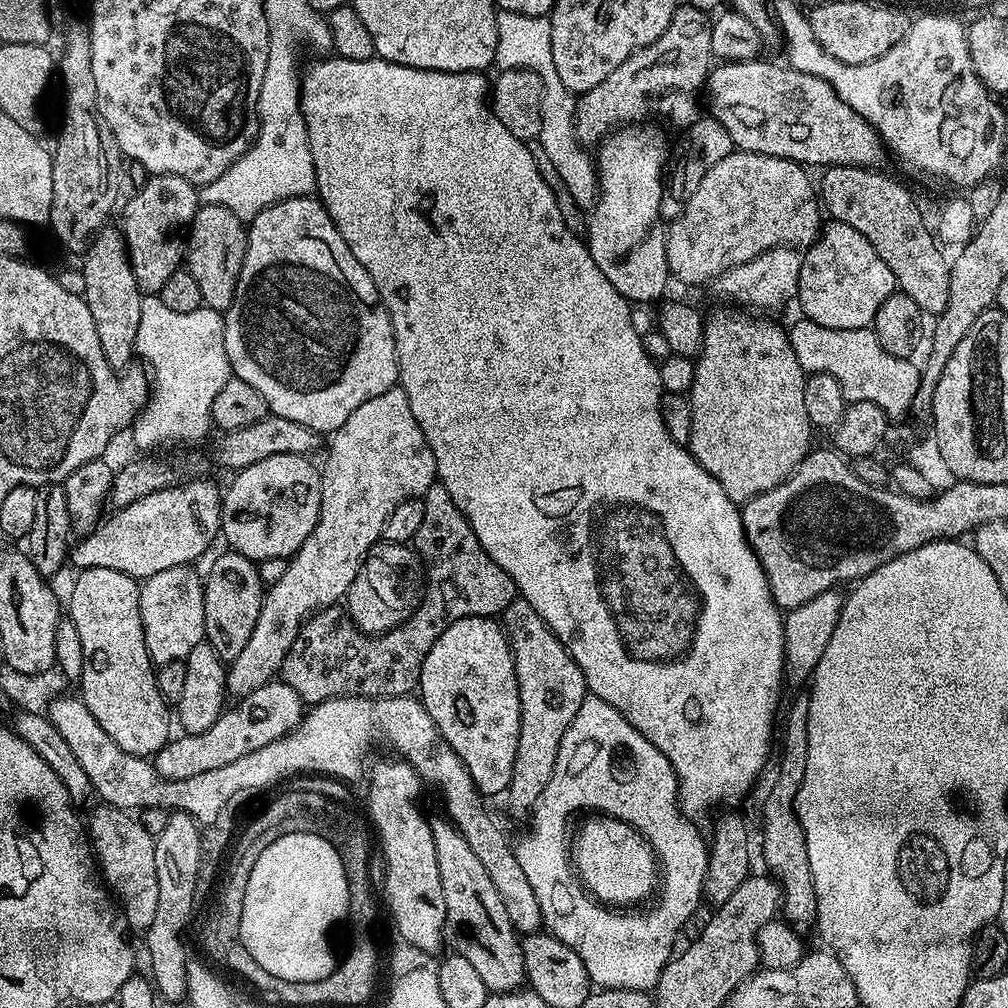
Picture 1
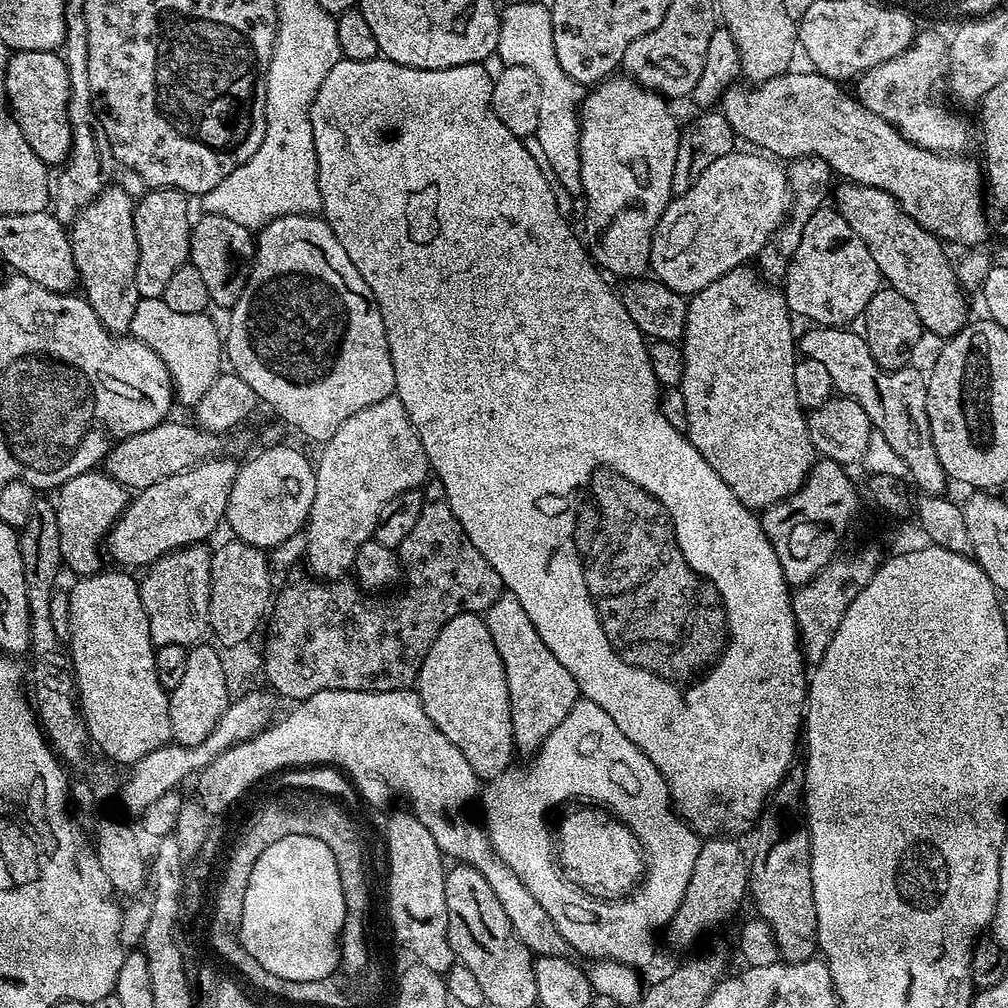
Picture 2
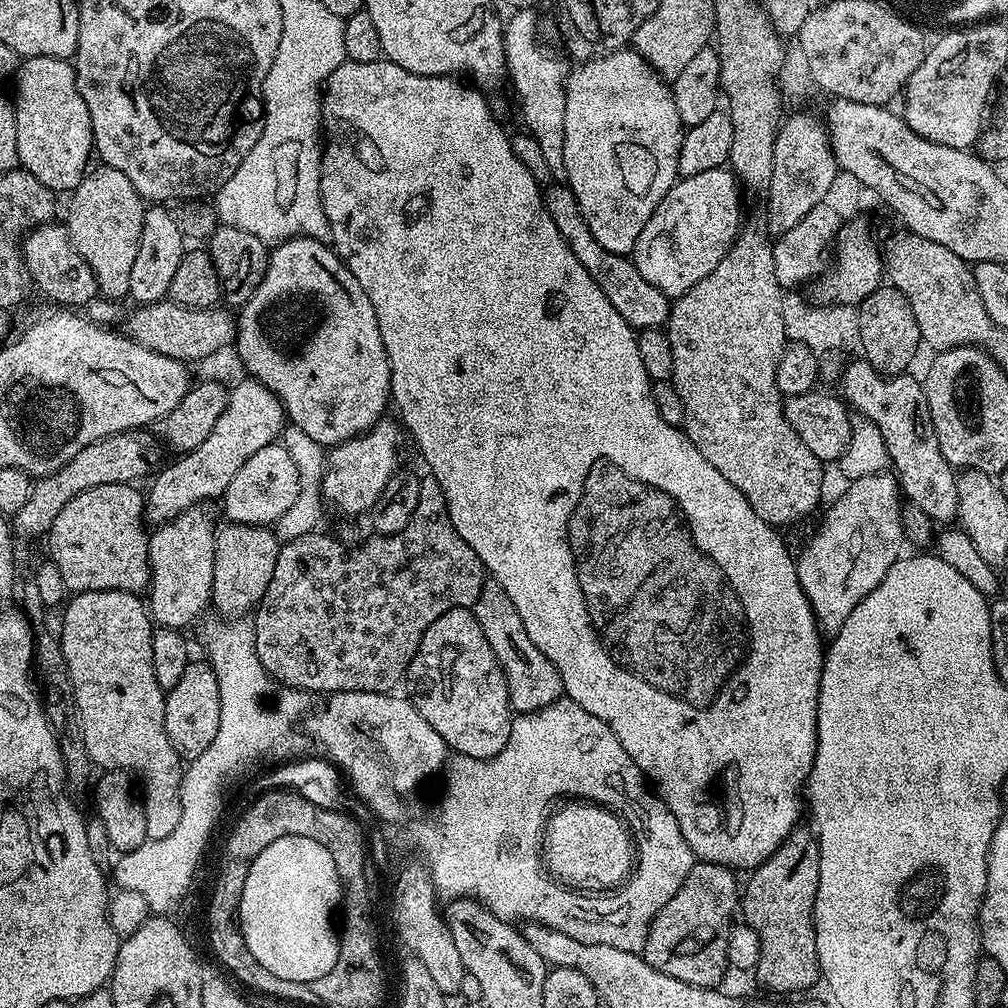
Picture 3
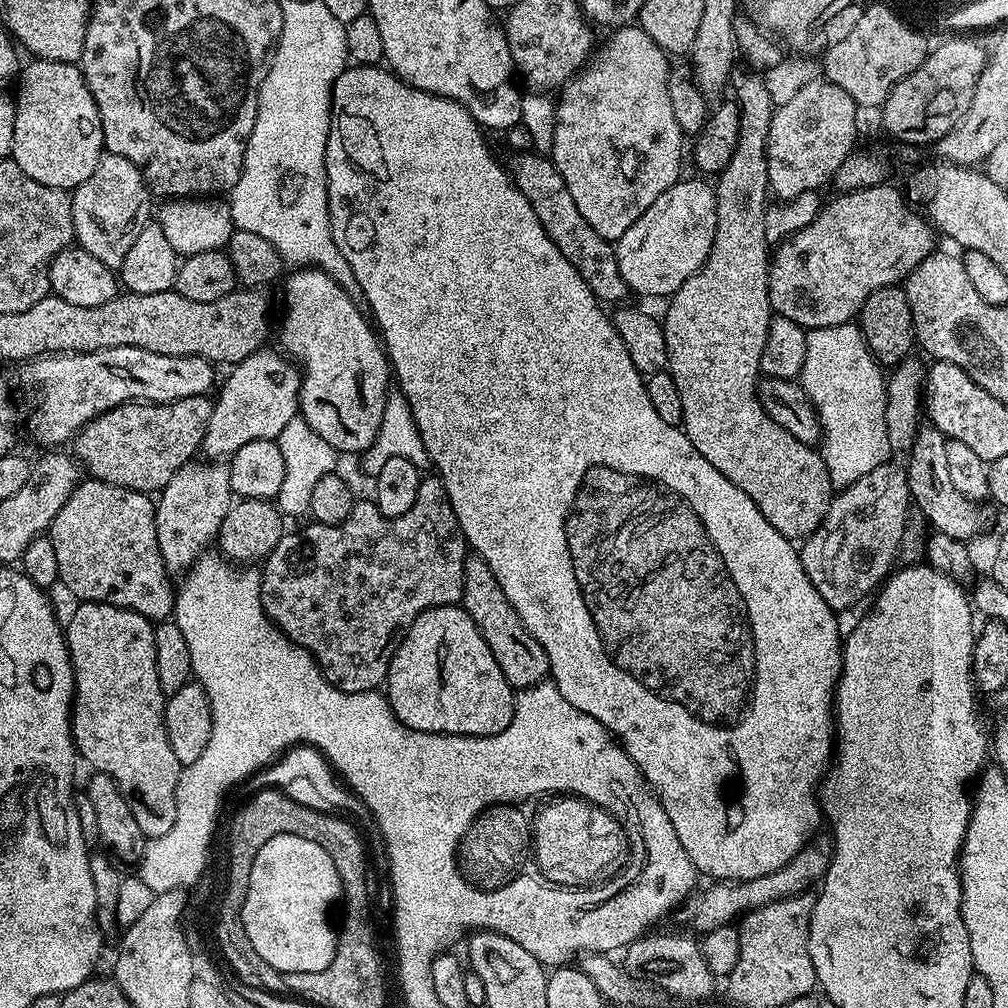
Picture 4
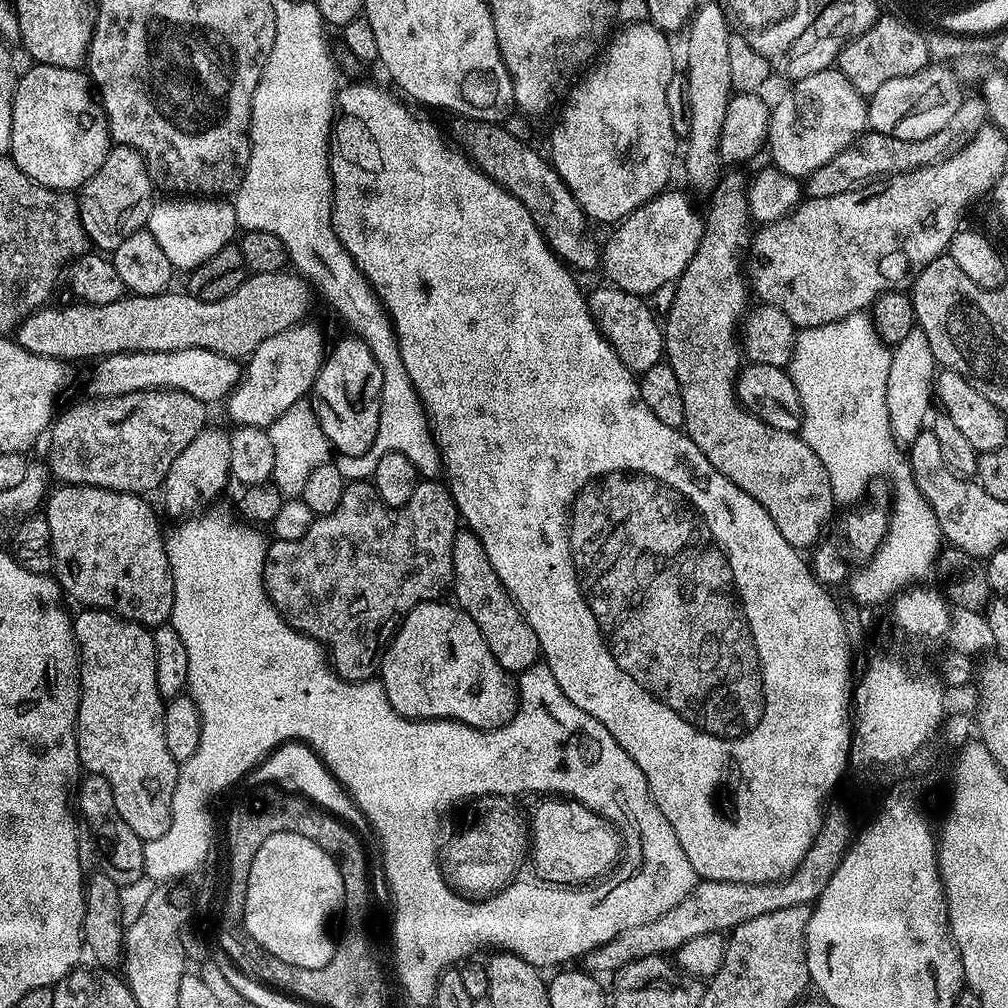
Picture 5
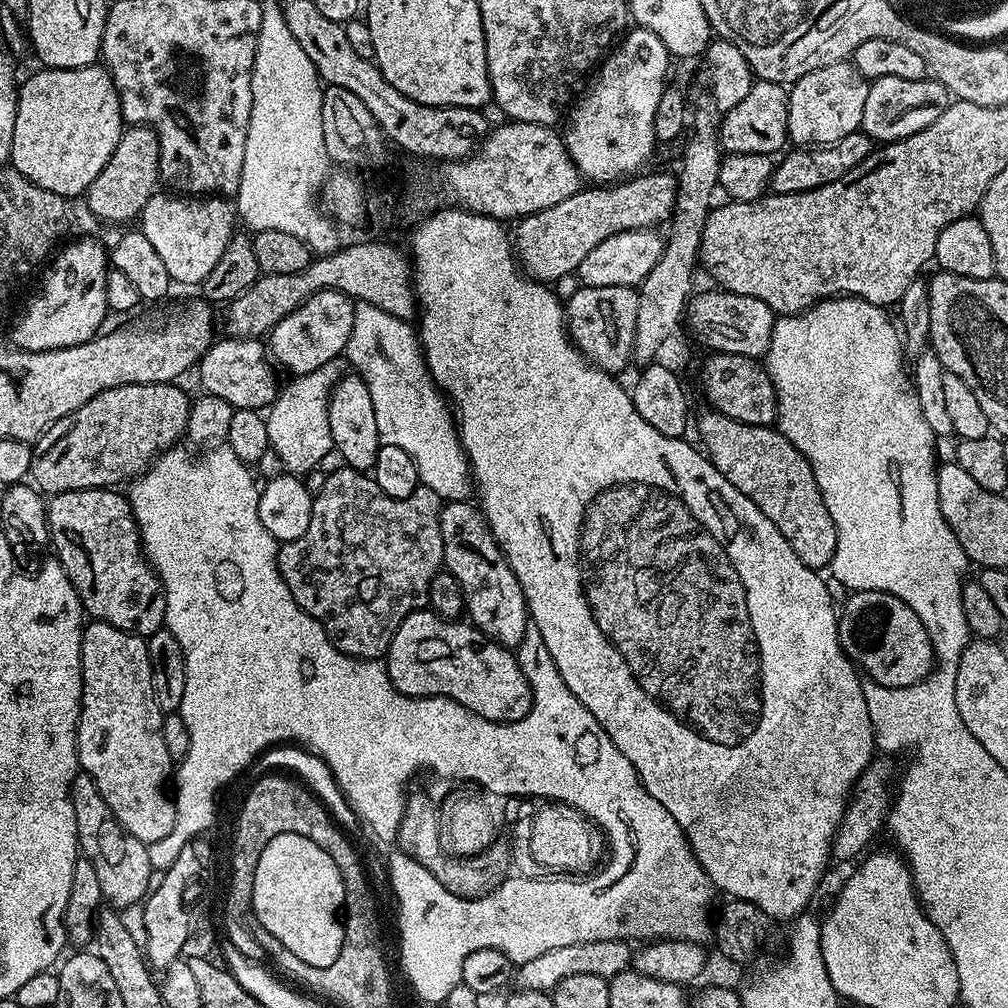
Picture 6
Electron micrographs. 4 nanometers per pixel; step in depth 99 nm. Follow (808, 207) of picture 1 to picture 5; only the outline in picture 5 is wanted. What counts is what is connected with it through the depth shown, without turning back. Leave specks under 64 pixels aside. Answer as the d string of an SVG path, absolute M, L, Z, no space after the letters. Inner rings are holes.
M665 190L653 200L638 206L638 210L624 217L611 229L612 237L602 244L602 272L608 275L607 283L611 287L621 288L635 296L651 297L662 286L679 280L690 258L694 258L694 250L698 250L705 223L701 217L699 220L692 213L692 208L682 193L672 191Z

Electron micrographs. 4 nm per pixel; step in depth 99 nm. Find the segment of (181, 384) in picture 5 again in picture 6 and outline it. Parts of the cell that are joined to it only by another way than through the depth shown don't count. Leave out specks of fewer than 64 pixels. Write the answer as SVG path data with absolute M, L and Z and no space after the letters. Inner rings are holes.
M256 338L223 339L217 339L212 343L199 362L200 384L204 387L201 389L207 395L222 398L222 402L230 402L234 410L238 408L267 409L278 395L277 369L270 359L269 349Z

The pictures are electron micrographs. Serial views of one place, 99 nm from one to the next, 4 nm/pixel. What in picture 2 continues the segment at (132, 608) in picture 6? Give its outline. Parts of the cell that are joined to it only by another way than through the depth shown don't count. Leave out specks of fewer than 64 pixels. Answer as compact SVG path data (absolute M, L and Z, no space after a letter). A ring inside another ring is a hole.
M93 470L91 472L83 472L82 474L78 474L74 478L70 478L65 484L60 485L58 489L58 495L60 495L60 501L55 501L55 508L57 514L57 522L58 522L58 537L61 542L61 558L63 560L63 567L65 569L77 572L75 575L77 577L83 578L85 576L92 576L94 573L101 571L102 564L100 564L100 548L102 552L102 545L105 543L106 537L109 532L112 531L114 525L116 525L116 520L120 517L124 509L128 507L128 501L130 499L130 492L129 489L124 488L118 482L114 482L114 478L110 478L107 472L103 470Z

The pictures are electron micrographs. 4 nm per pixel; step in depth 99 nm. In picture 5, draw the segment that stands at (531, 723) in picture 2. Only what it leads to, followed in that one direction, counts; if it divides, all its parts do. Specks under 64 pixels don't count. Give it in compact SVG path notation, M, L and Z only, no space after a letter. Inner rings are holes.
M460 530L454 538L450 588L451 591L456 591L455 603L466 614L470 614L470 618L474 618L498 666L502 666L510 674L519 674L541 659L540 643L534 630L526 622L520 607L513 602L506 586L502 586L498 574L494 574L494 566L490 566L490 558L486 558L486 549L473 532Z

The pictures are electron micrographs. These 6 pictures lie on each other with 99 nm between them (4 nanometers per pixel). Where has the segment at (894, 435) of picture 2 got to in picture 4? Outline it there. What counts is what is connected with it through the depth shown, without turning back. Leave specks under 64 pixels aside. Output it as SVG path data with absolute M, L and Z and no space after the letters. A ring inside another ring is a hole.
M931 422L921 423L916 434L916 440L913 442L913 450L909 456L908 470L908 495L911 503L920 507L920 512L933 525L935 531L942 534L950 534L950 538L958 538L967 541L968 536L972 536L984 524L984 512L977 501L966 498L954 490L954 482L950 482L950 474L946 467L946 438L941 432L933 426Z

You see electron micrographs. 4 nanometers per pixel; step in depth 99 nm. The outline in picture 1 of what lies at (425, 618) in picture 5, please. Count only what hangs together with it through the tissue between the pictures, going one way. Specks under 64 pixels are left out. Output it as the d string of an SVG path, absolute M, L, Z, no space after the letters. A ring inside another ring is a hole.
M467 616L449 626L438 638L438 642L430 646L430 654L426 654L426 662L422 662L418 696L434 726L438 726L442 738L446 738L454 754L462 758L480 795L491 798L499 792L500 795L507 793L518 750L520 699L512 648L508 645L508 635L504 632L501 621L491 616Z

